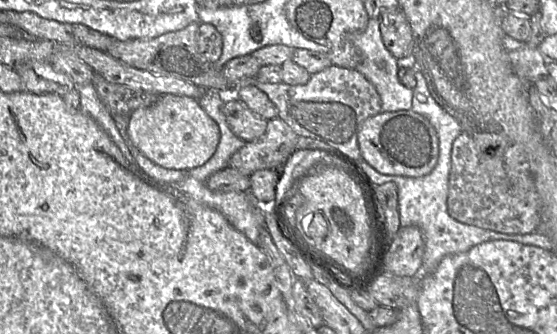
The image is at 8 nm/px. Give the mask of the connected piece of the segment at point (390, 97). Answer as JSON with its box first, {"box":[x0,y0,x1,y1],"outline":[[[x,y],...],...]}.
{"box":[351,18,413,111],"outline":[[[369,18],[366,28],[361,32],[353,34],[351,41],[362,54],[362,62],[356,67],[356,70],[364,75],[376,88],[382,102],[381,111],[411,110],[413,89],[405,87],[399,81],[398,59],[389,52],[383,43],[380,31],[380,18]]]}

